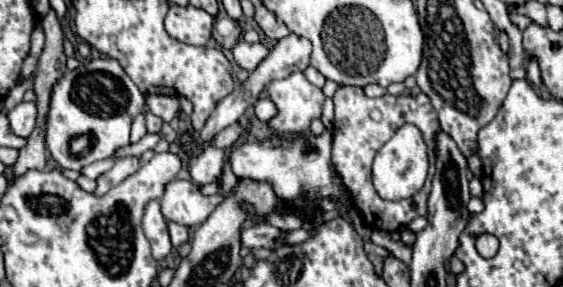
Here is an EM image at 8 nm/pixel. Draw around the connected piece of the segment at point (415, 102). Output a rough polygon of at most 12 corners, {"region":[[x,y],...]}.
{"region":[[334,95],[332,163],[368,229],[400,231],[426,215],[426,187],[384,201],[370,177],[404,123],[436,167],[440,123],[426,95]]}

